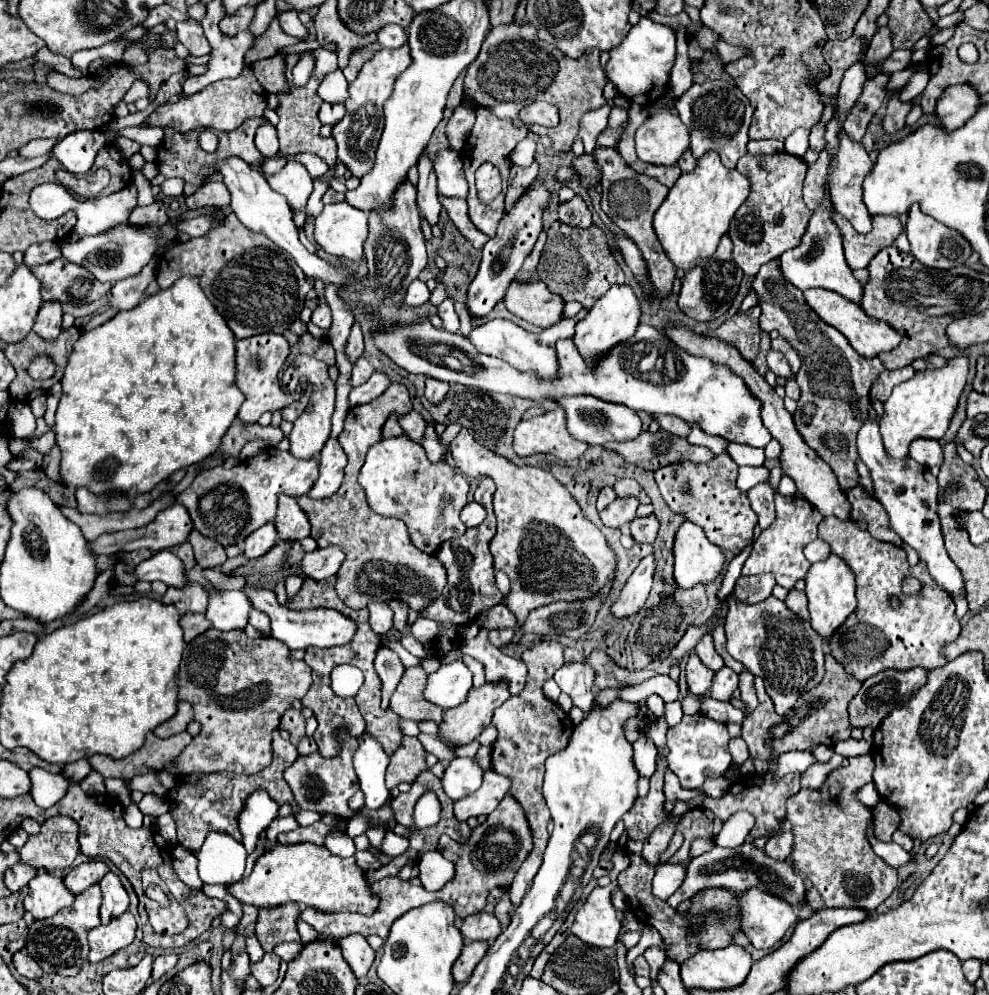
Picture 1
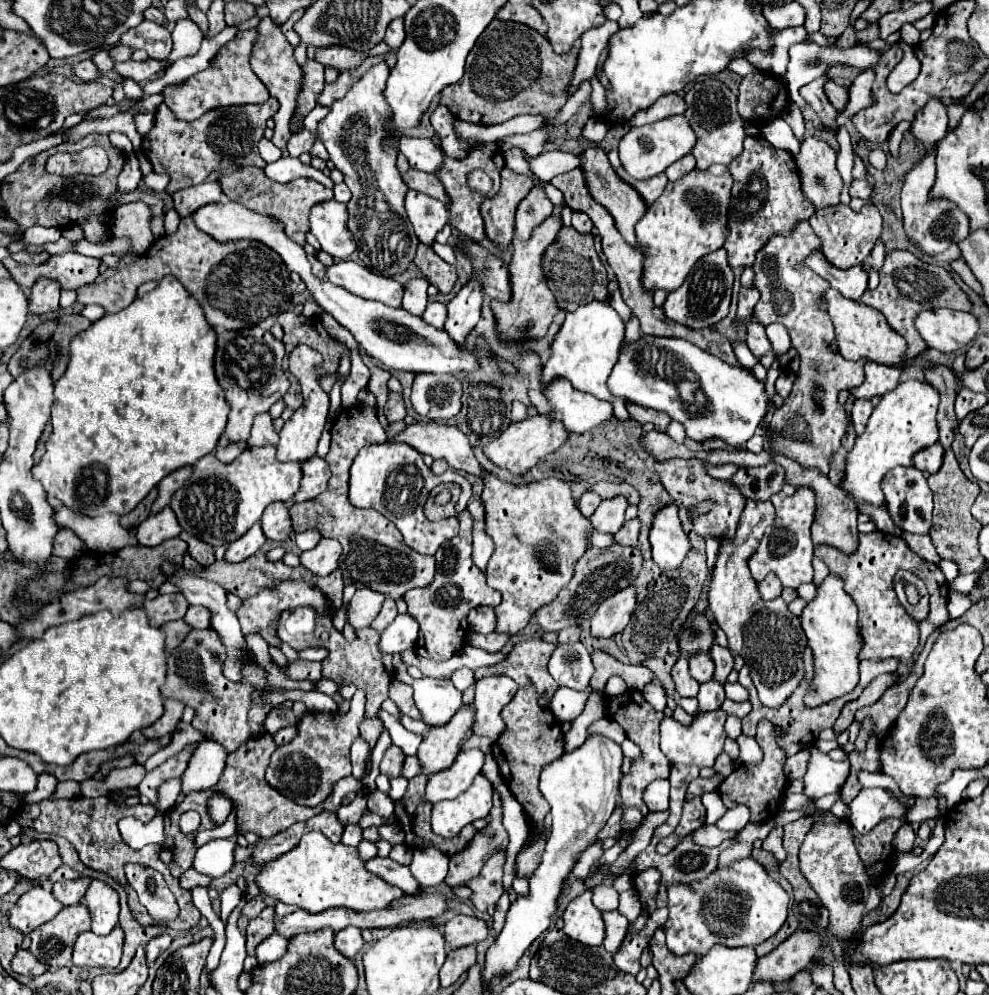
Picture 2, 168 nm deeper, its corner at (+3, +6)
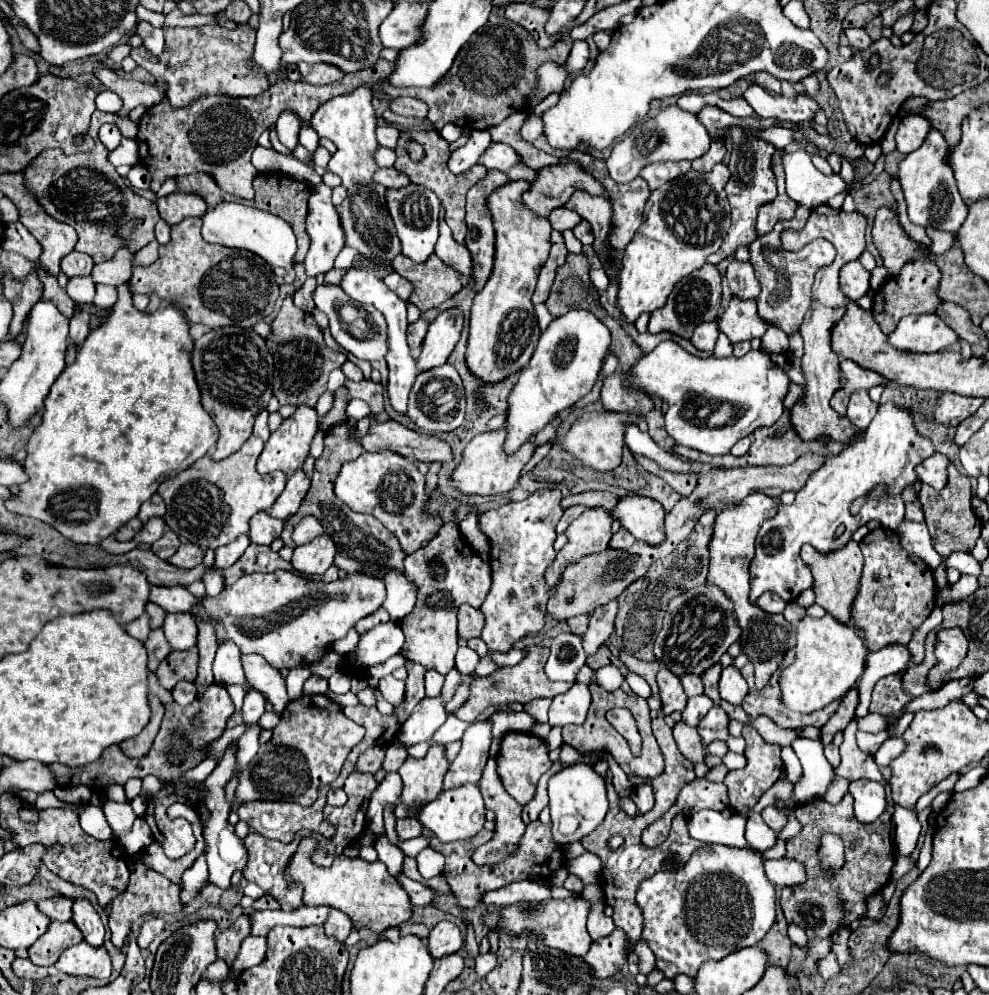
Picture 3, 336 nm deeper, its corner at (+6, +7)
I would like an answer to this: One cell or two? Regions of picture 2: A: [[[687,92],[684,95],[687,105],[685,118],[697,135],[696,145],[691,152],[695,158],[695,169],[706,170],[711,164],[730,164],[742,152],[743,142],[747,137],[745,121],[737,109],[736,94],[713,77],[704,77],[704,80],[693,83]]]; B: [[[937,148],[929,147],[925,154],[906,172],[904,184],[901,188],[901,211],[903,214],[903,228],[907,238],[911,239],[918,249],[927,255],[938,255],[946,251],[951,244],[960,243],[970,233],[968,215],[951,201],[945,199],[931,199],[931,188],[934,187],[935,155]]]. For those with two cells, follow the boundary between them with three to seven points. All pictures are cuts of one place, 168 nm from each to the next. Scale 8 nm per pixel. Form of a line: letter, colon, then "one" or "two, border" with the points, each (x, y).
A: one
B: one

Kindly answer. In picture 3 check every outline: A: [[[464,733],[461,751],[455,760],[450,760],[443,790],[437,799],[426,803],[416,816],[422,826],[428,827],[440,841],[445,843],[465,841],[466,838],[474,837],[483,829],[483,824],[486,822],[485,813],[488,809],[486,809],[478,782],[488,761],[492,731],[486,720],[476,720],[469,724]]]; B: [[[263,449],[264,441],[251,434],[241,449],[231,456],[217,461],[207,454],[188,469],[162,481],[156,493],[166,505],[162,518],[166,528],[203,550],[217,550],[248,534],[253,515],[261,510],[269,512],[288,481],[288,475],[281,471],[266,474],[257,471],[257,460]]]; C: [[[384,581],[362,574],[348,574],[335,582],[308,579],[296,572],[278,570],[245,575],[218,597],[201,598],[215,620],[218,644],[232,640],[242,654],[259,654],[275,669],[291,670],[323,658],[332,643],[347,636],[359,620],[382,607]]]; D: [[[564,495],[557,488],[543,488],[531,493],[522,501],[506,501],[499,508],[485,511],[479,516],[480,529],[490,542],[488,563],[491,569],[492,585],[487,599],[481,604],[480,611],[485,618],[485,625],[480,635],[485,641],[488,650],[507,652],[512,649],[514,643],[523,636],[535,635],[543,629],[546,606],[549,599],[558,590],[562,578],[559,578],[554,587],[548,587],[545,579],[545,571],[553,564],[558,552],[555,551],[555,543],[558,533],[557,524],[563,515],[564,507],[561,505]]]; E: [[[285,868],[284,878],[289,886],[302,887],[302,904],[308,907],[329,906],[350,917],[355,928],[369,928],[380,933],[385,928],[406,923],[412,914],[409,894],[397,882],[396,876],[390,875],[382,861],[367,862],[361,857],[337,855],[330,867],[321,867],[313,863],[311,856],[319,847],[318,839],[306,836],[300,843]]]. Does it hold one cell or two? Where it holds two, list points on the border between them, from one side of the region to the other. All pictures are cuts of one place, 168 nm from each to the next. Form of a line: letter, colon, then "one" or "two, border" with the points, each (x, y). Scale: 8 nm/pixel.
A: two, border (477, 784), (466, 782), (452, 788), (443, 789)
B: one
C: one
D: one
E: one

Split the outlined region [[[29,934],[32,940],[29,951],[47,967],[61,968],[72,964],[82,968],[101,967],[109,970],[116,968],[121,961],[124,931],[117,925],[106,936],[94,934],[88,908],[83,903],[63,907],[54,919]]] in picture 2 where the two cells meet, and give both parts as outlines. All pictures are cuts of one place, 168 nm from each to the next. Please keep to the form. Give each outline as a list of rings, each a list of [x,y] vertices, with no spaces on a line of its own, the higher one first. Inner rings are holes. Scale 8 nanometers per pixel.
[[[81,904],[63,907],[57,916],[40,928],[29,932],[32,944],[29,951],[47,967],[61,968],[71,964],[74,942],[83,932],[91,931],[91,918],[88,908]]]
[[[117,925],[106,936],[83,932],[74,942],[71,964],[82,968],[114,969],[120,964],[124,931]]]

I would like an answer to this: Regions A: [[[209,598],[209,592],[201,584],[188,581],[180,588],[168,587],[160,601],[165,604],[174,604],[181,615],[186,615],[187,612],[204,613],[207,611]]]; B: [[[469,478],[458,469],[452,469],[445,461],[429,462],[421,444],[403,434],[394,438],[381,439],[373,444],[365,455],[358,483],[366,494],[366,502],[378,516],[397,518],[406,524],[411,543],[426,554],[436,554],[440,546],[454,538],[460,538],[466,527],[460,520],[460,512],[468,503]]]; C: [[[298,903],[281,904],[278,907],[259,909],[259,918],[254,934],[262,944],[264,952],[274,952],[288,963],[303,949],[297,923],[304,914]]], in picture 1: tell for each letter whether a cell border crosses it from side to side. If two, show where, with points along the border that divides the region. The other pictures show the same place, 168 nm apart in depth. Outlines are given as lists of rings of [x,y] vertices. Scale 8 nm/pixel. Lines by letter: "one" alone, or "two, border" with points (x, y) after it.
A: one
B: one
C: two, border (300, 943), (281, 942), (271, 950)

